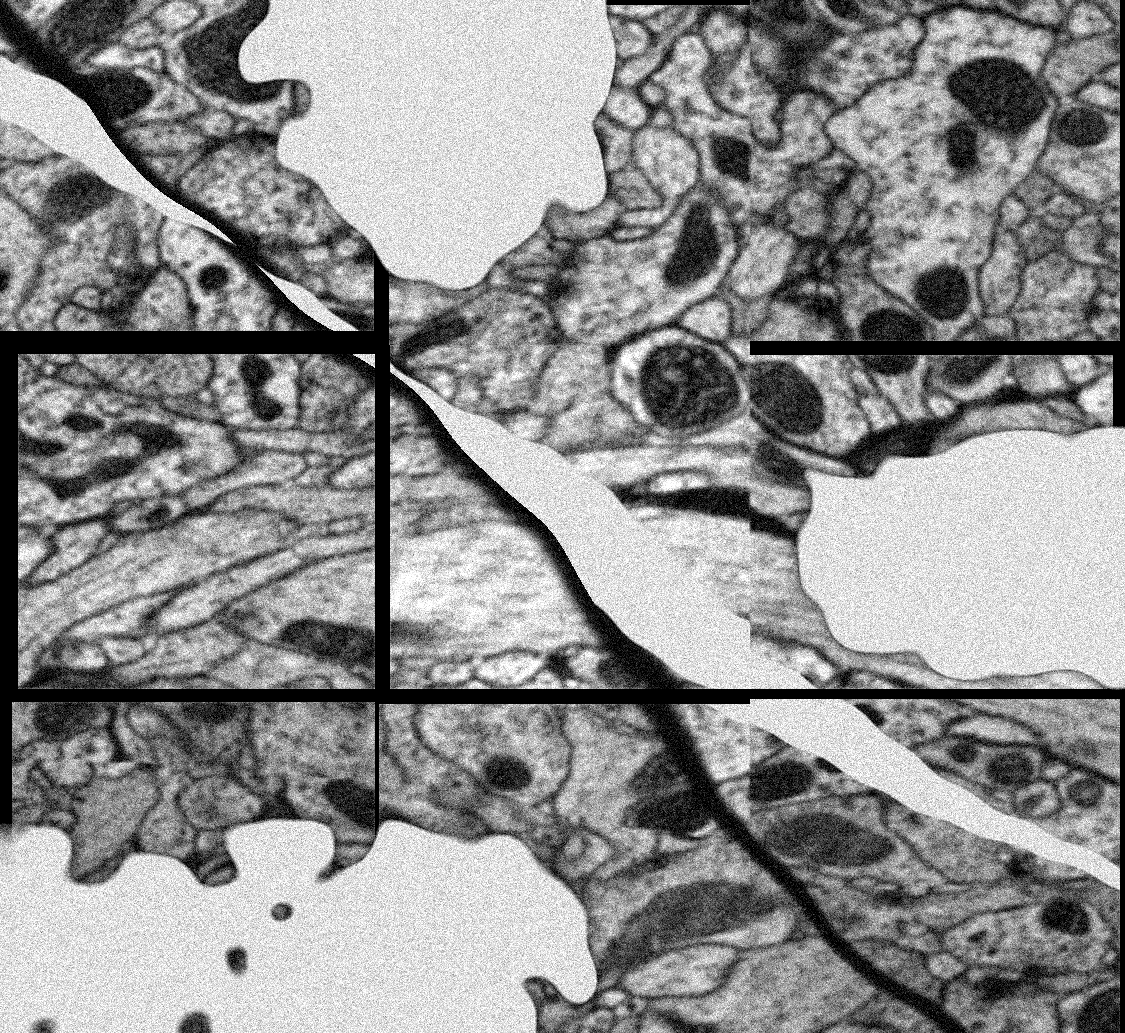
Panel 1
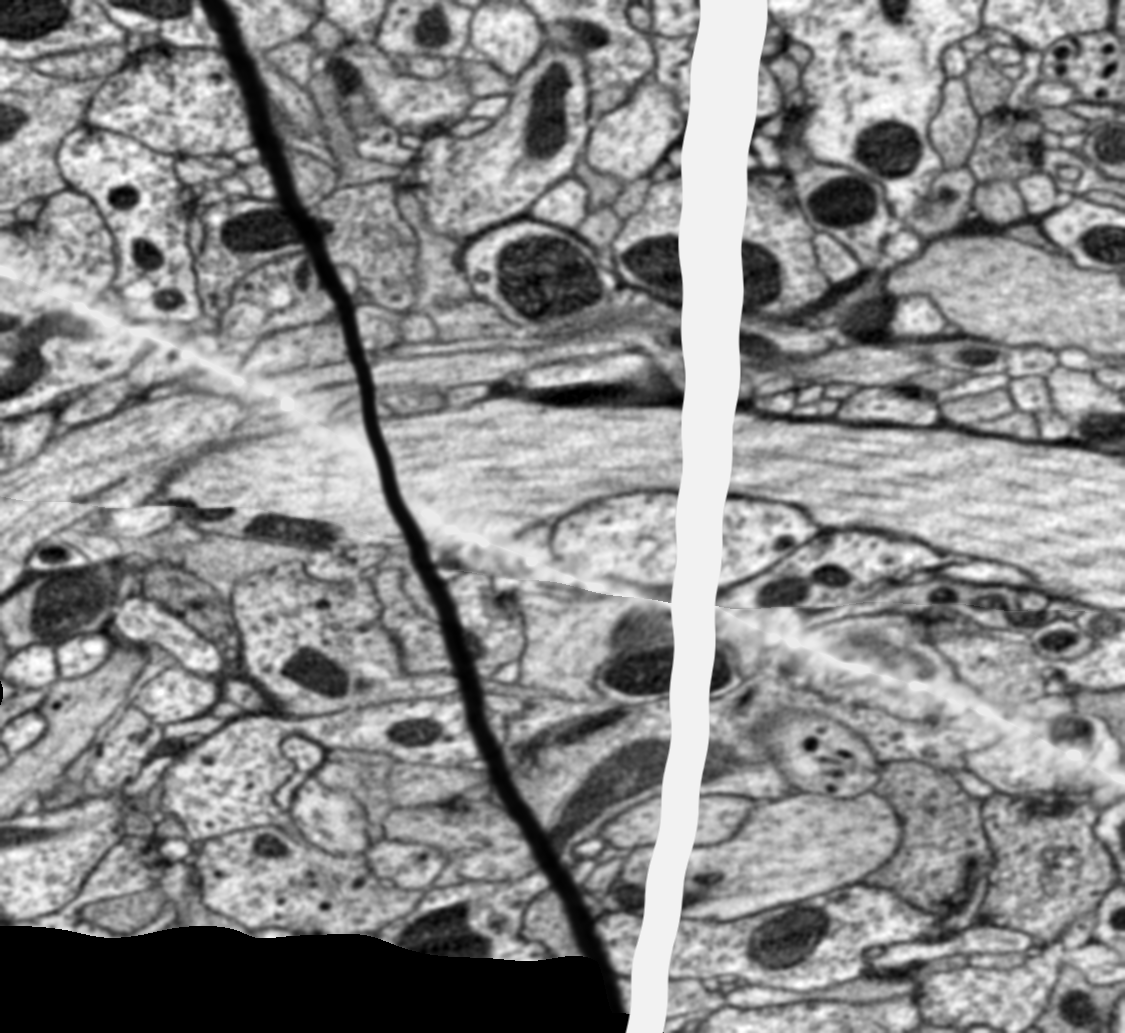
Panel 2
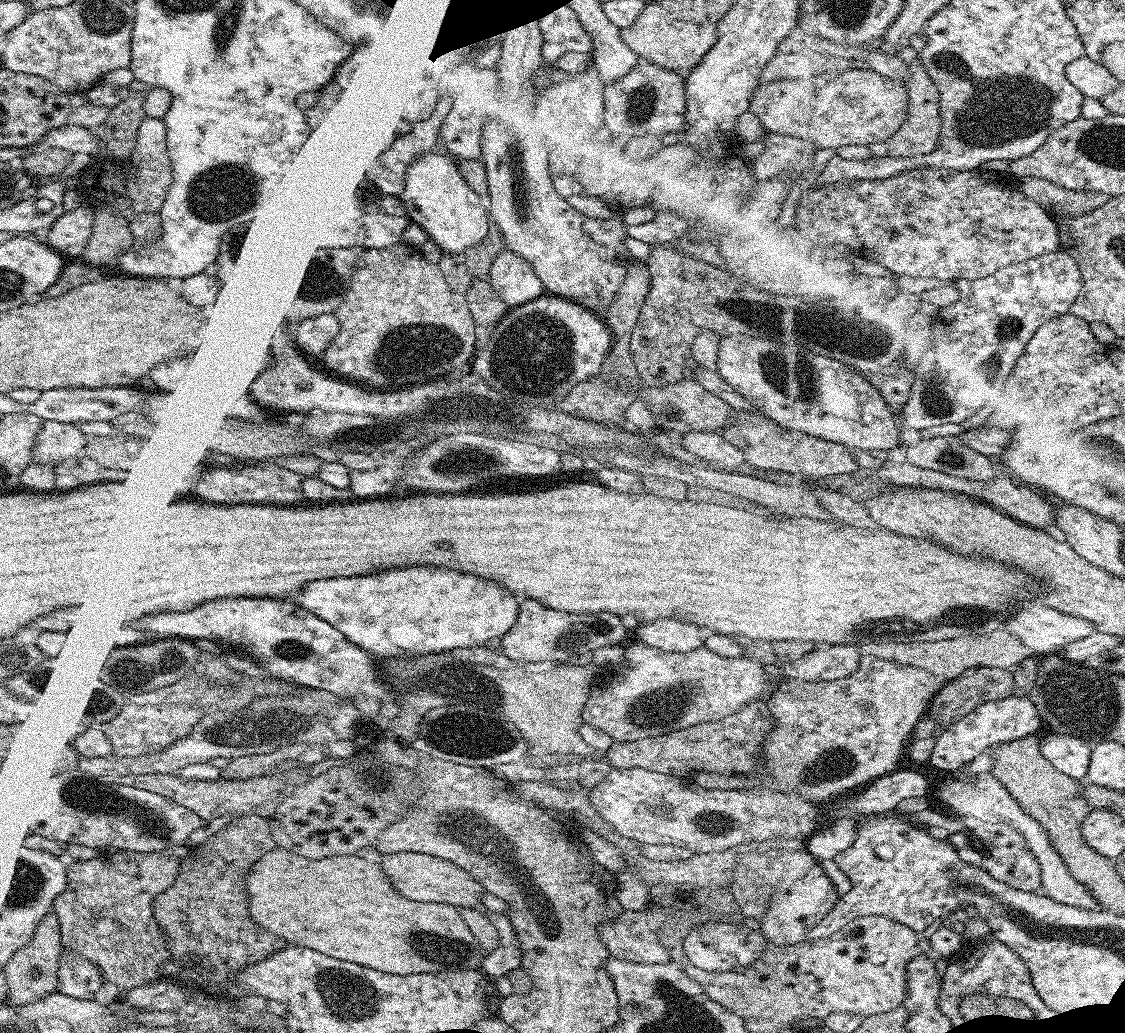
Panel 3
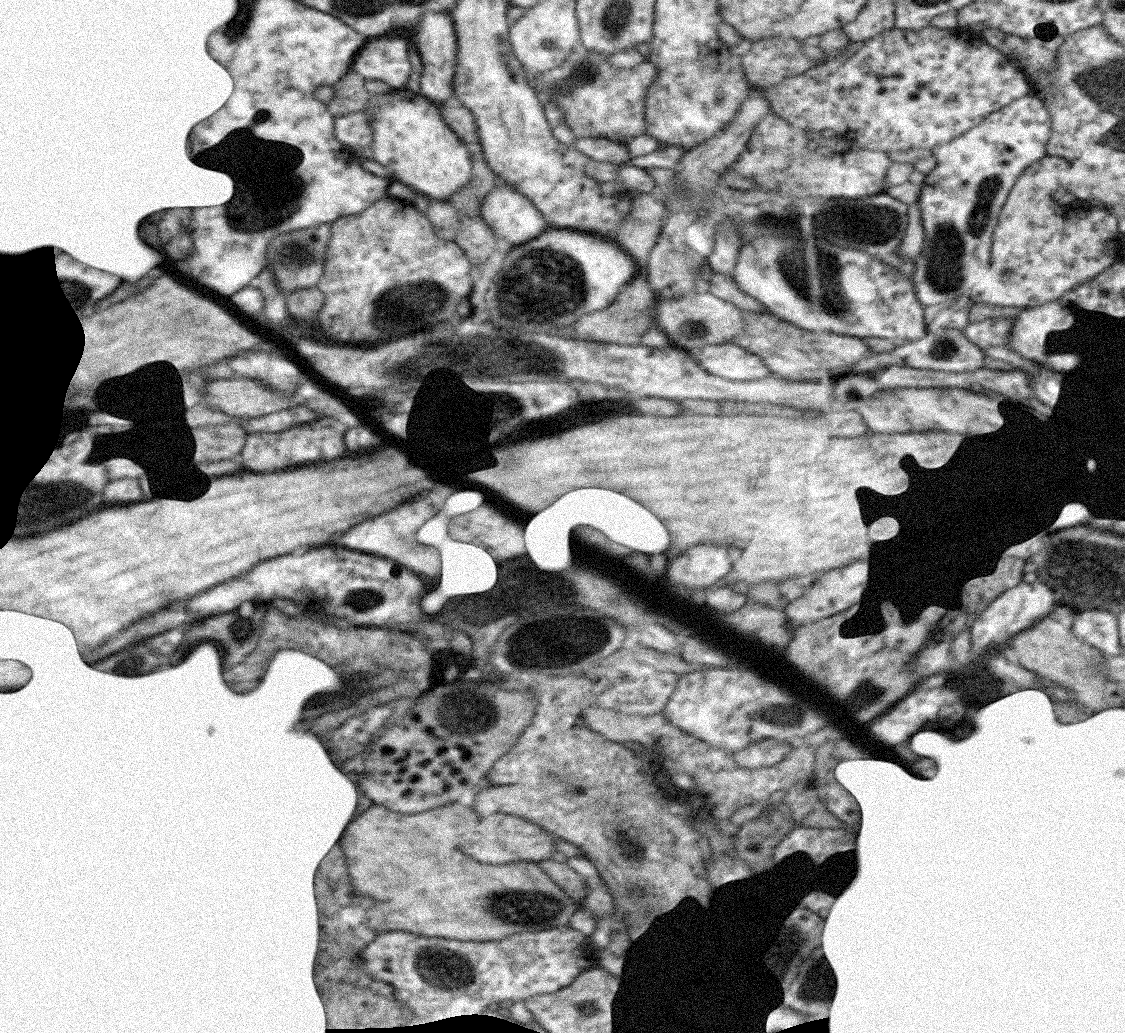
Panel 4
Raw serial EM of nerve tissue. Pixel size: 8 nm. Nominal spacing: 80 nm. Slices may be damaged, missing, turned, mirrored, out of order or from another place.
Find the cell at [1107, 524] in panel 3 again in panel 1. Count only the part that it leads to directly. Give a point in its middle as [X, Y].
[74, 544]

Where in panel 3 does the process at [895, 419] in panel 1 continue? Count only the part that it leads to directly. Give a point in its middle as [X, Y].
[314, 332]

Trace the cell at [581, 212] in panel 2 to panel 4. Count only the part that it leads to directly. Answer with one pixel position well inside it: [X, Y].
[511, 217]

